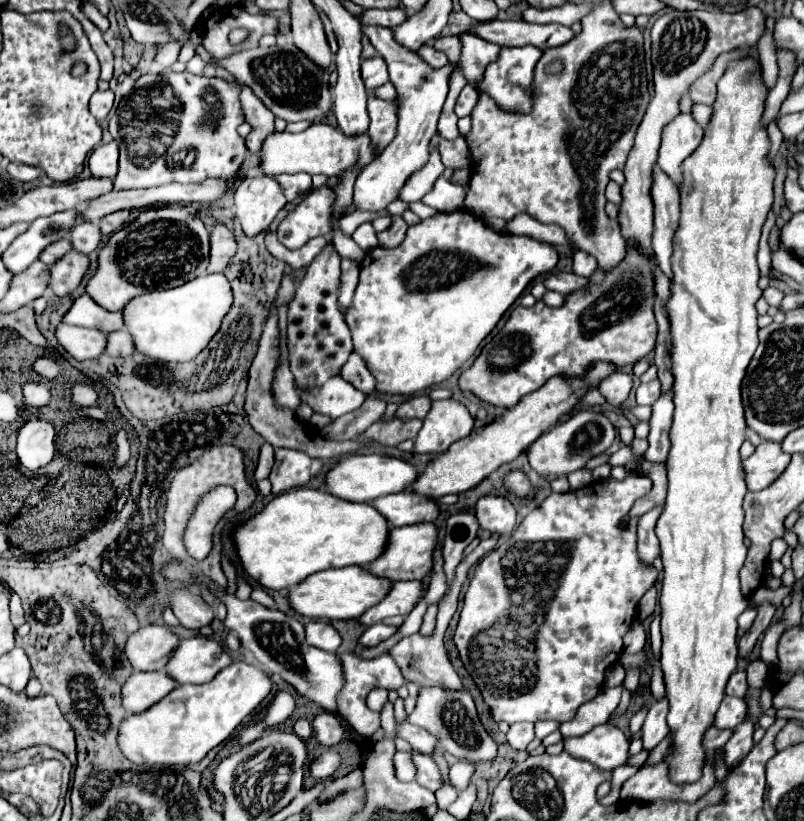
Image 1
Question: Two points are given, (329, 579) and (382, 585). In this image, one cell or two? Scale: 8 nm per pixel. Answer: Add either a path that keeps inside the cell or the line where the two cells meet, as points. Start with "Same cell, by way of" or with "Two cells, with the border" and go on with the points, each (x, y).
Same cell, by way of (355, 584)

